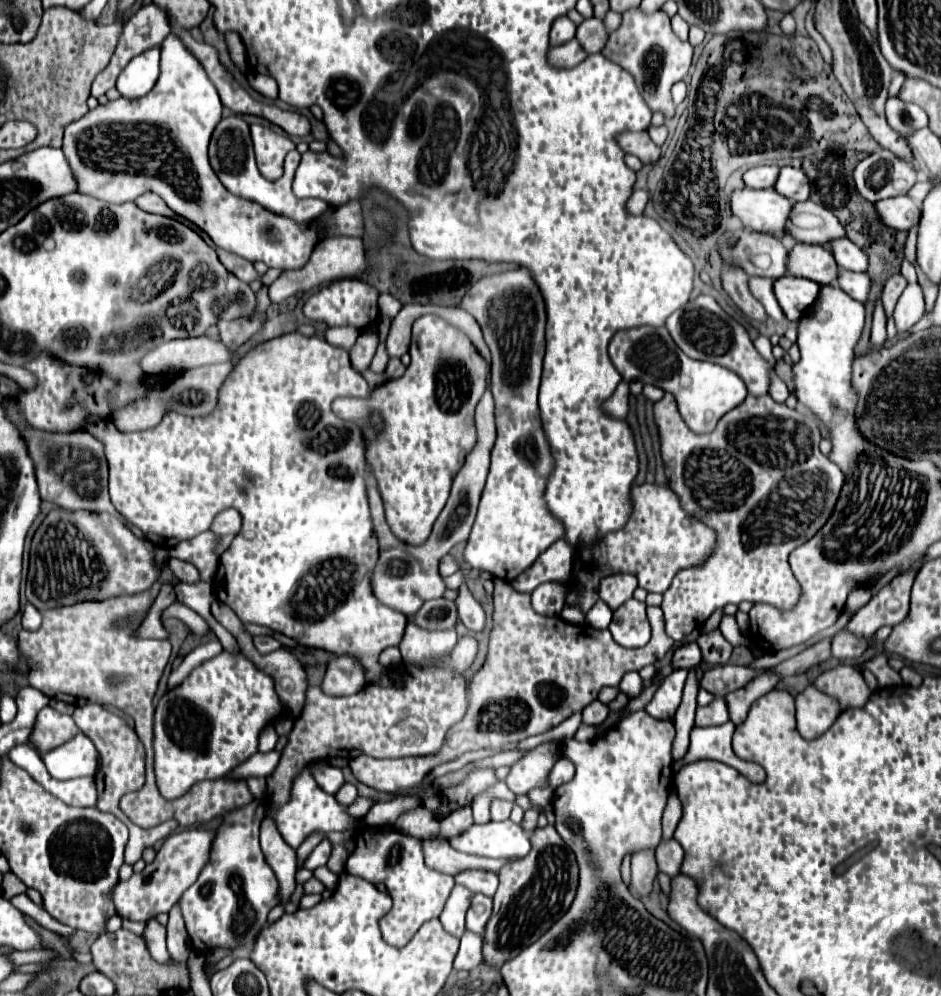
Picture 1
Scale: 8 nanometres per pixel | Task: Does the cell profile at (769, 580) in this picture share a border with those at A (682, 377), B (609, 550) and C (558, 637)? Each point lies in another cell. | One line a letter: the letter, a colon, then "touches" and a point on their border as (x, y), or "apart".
A: touches (686, 422)
B: touches (700, 521)
C: touches (663, 626)

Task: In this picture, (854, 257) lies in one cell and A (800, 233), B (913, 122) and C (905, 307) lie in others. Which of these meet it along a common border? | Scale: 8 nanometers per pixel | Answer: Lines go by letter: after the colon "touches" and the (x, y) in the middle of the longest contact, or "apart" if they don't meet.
A: touches (836, 239)
B: apart
C: apart

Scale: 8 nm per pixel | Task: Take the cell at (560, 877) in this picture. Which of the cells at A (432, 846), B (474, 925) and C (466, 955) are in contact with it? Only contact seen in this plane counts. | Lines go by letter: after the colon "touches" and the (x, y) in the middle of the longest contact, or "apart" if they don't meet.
A: touches (503, 867)
B: touches (490, 914)
C: touches (482, 952)

